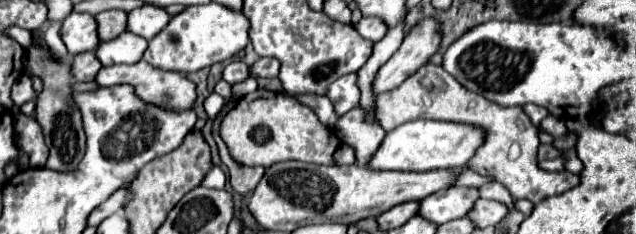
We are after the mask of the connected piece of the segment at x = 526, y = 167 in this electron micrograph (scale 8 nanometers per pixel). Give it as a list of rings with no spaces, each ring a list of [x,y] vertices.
[[[432,63],[424,65],[400,87],[380,93],[376,99],[376,109],[378,109],[376,111],[378,123],[384,131],[392,131],[394,127],[414,119],[440,119],[440,121],[480,125],[482,129],[486,129],[486,143],[476,151],[476,155],[470,159],[468,165],[472,167],[472,171],[480,175],[496,177],[496,181],[508,187],[514,199],[528,199],[532,203],[540,203],[550,195],[560,195],[572,189],[580,181],[580,177],[574,173],[568,171],[550,173],[538,167],[536,163],[536,149],[540,145],[538,129],[532,125],[530,117],[524,113],[522,107],[494,105],[486,97],[468,91],[448,71]]]

